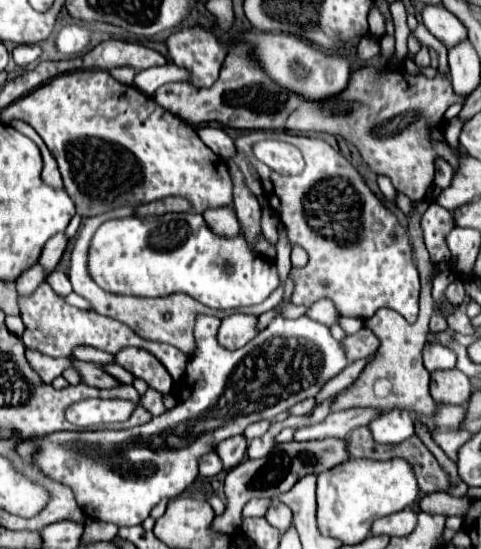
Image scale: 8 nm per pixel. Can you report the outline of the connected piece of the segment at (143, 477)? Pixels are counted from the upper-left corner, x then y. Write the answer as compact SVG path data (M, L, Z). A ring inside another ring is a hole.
M214 316L198 318L194 330L196 354L188 360L186 376L180 382L182 386L178 404L172 410L166 410L162 416L152 418L148 424L130 430L52 432L32 440L38 448L32 456L32 464L52 480L68 486L88 518L114 522L118 526L142 524L162 498L172 500L190 488L190 484L198 476L198 458L202 454L212 452L218 442L230 436L242 434L248 424L258 420L274 420L278 412L288 410L296 402L314 398L320 388L348 364L342 344L332 338L328 326L306 316L300 316L296 320L276 316L266 330L254 336L254 340L250 340L250 344L242 346L240 350L226 350L218 344L218 324L220 320Z

